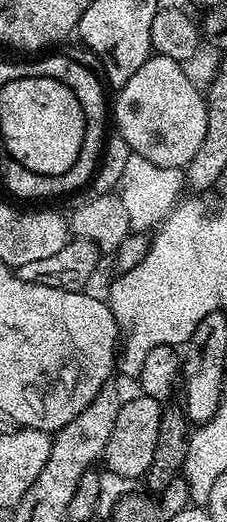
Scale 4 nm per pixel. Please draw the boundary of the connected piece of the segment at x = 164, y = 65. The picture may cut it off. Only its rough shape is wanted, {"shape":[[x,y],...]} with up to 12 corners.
{"shape":[[153,53],[114,98],[127,149],[188,167],[208,104],[181,63]]}

